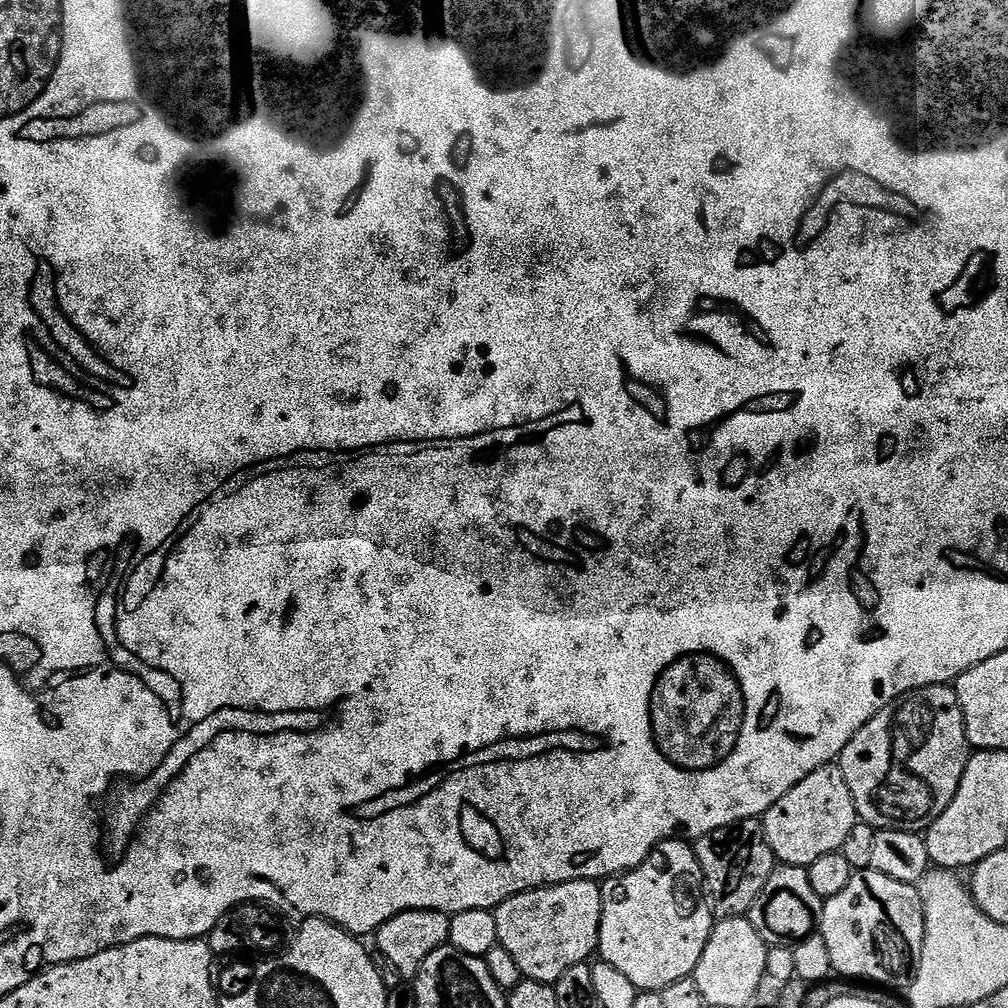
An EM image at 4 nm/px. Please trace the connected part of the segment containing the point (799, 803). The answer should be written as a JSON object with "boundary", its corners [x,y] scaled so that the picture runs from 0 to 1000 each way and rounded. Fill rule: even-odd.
{"boundary":[[[829,760],[808,764],[808,768],[768,796],[756,811],[758,830],[771,854],[778,859],[801,859],[812,855],[815,847],[834,844],[850,815],[843,780],[839,780],[839,772]]]}

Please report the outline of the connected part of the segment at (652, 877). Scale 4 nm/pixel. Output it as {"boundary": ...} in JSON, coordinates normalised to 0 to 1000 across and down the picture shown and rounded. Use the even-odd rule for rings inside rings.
{"boundary":[[[675,831],[658,833],[650,843],[639,852],[634,859],[625,862],[624,865],[616,865],[615,868],[606,870],[597,877],[597,888],[599,891],[599,902],[595,908],[595,938],[593,948],[596,953],[605,958],[609,958],[609,962],[617,962],[617,966],[621,966],[621,970],[625,970],[625,974],[632,982],[637,984],[654,984],[656,980],[665,978],[665,974],[673,974],[677,970],[687,968],[689,965],[692,954],[696,950],[696,942],[700,942],[700,935],[704,931],[708,920],[708,905],[701,896],[683,898],[679,892],[682,891],[683,885],[678,881],[679,872],[682,871],[683,865],[689,866],[692,858],[690,856],[690,843],[686,836],[680,835]]]}

